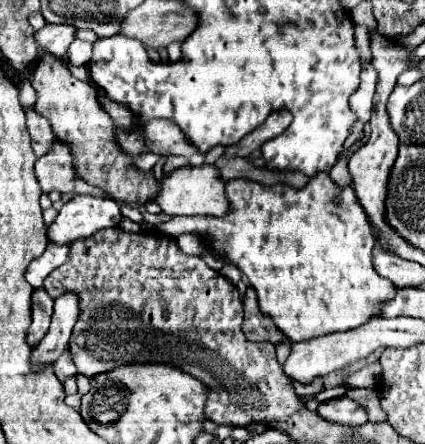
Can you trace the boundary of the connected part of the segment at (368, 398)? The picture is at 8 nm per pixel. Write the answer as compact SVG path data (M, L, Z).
M355 387L355 389L347 389L345 397L359 403L367 411L369 421L373 421L373 423L385 421L383 409L379 407L379 391L377 389L359 389L359 387Z

